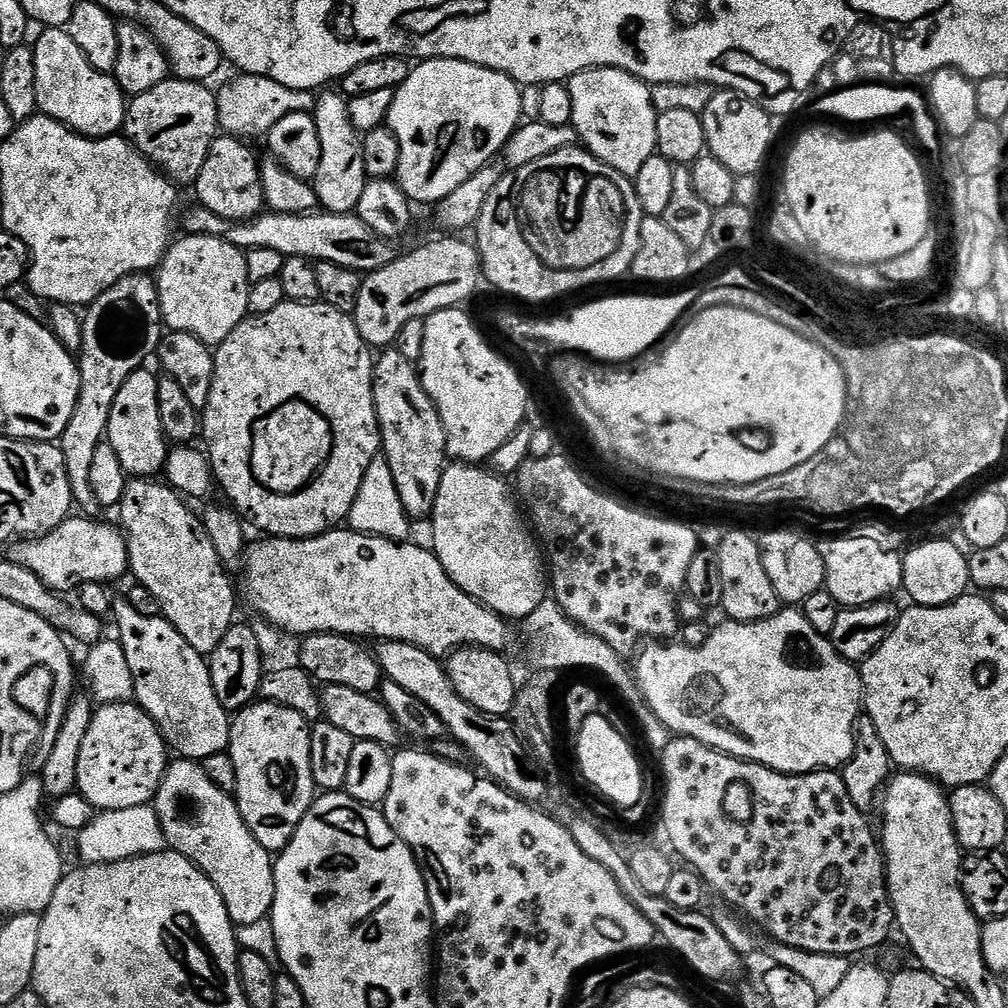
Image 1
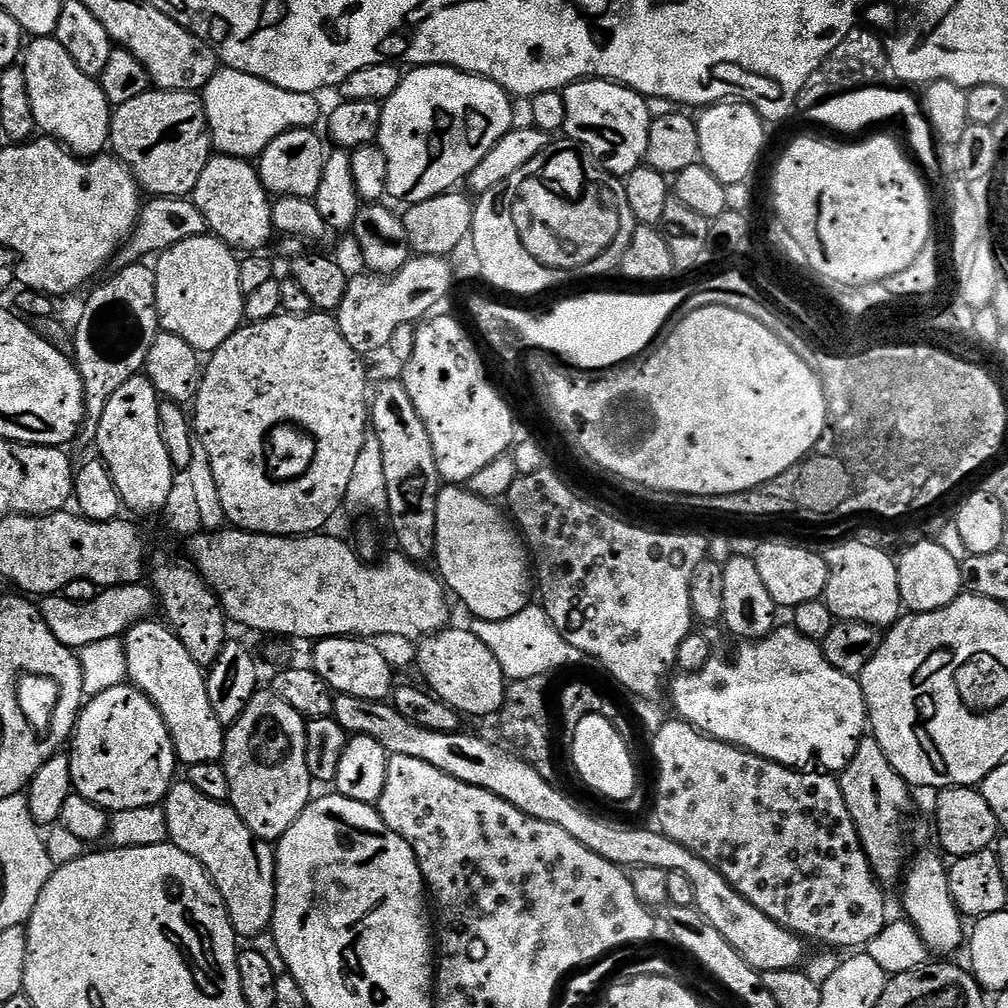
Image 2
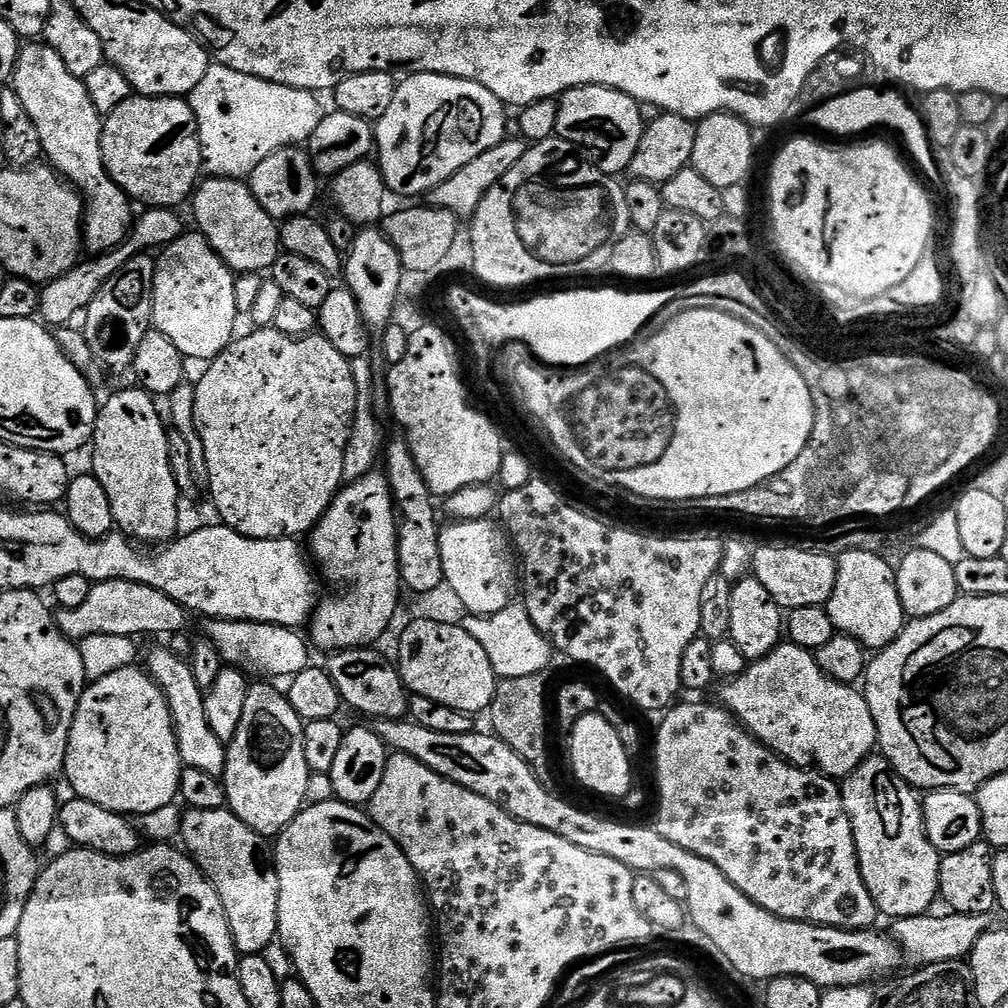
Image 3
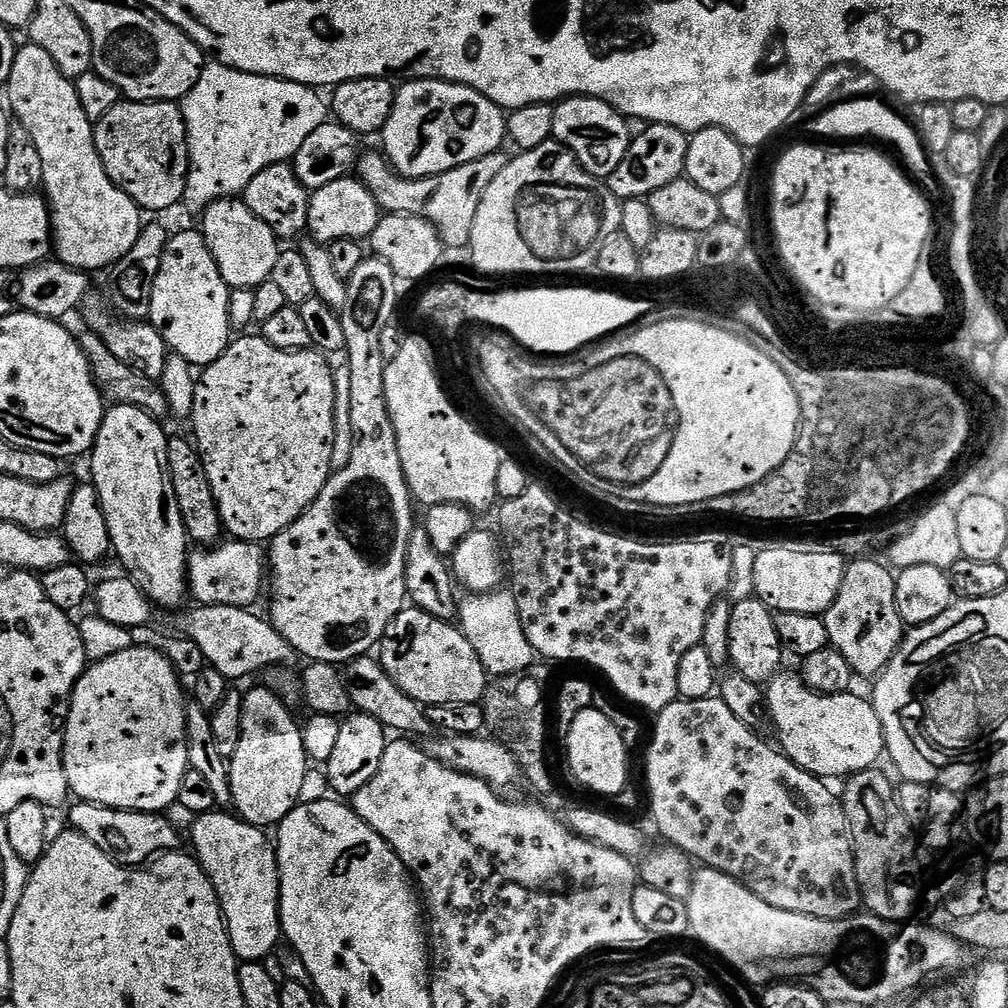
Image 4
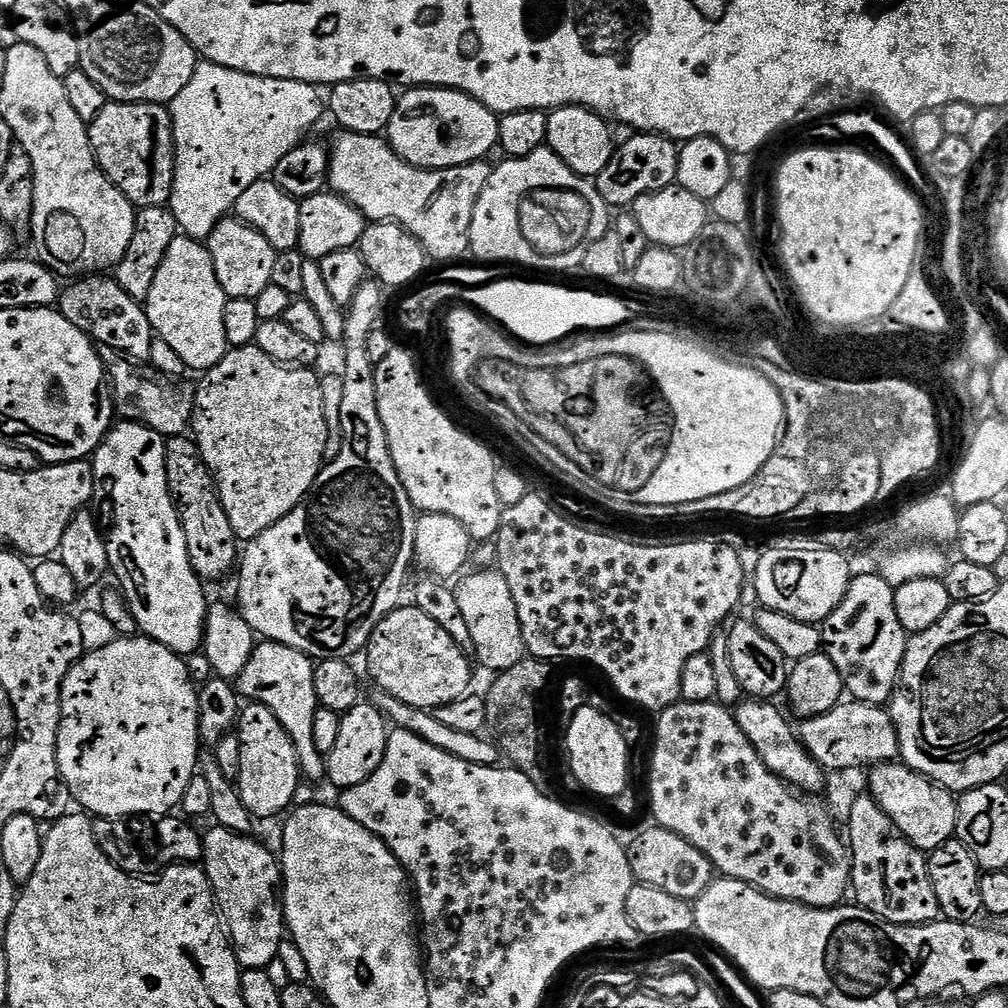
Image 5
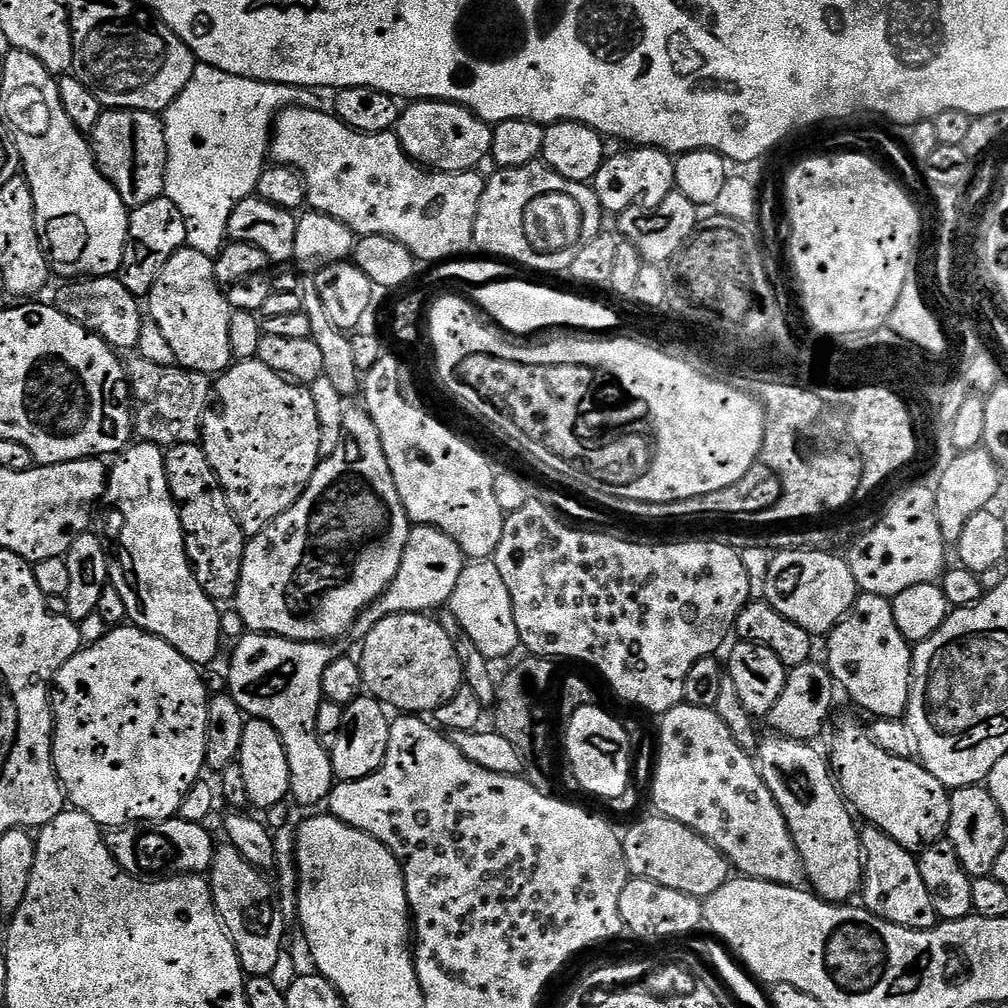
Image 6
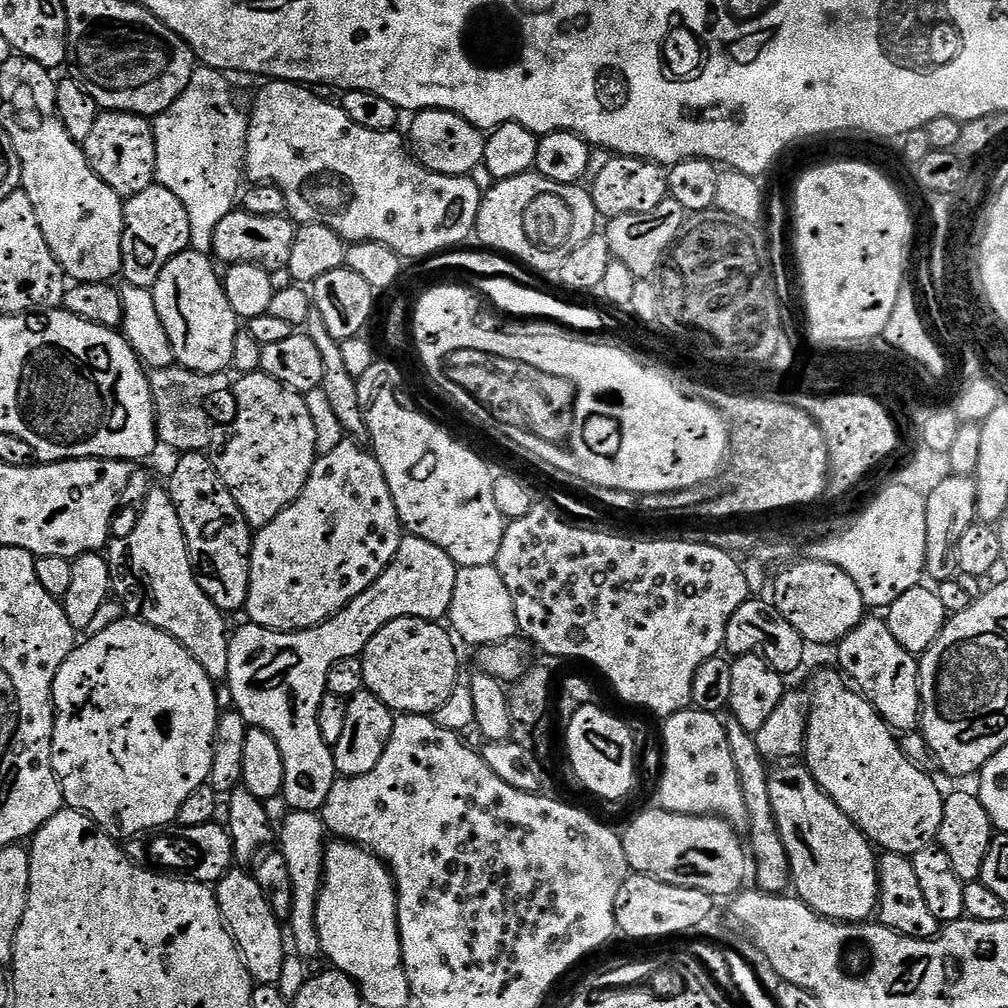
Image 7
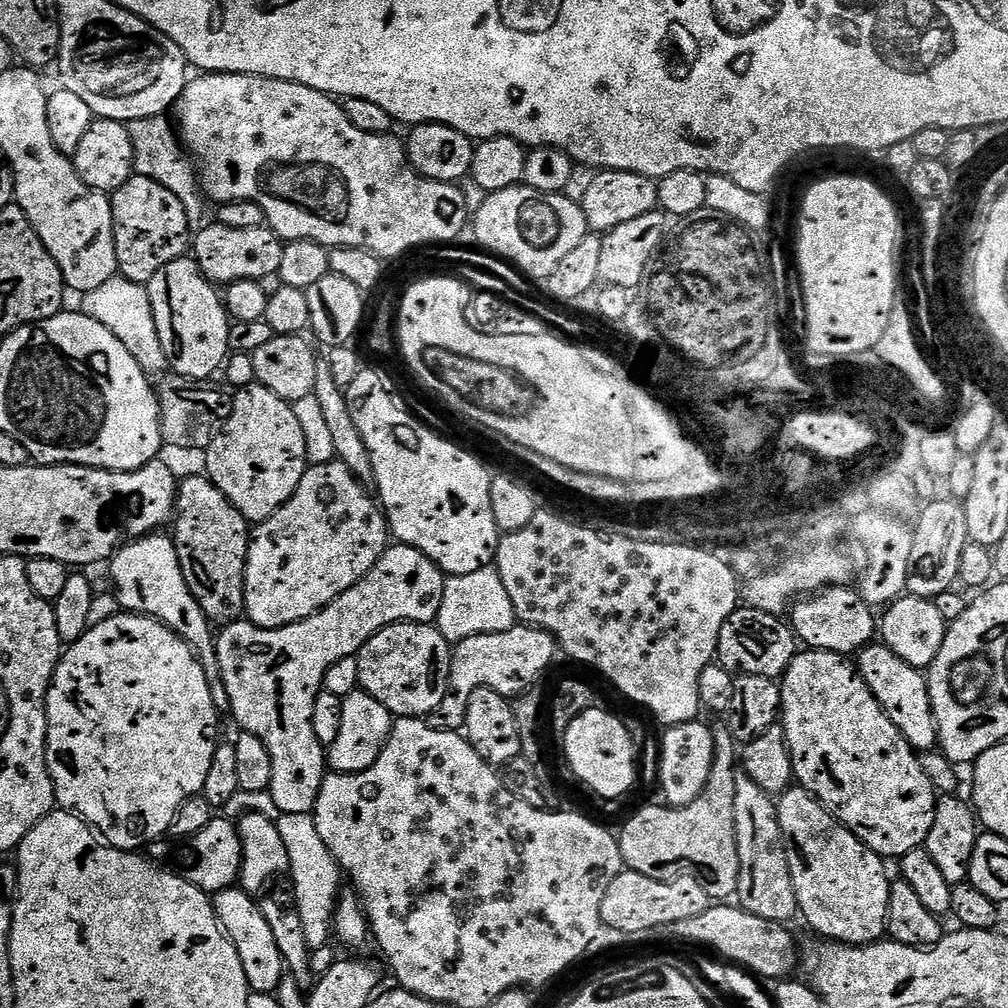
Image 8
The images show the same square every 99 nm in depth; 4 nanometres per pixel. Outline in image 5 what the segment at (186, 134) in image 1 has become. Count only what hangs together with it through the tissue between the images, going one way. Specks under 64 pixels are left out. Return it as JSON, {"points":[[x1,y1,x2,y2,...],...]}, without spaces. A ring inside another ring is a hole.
{"points":[[109,102,102,110,102,114,98,114,98,118,94,118,94,122,88,125,88,137,90,138,90,146,96,155,98,166,106,174,106,178,113,186,117,188,123,196,128,199,137,209,142,208,163,208,172,199,172,187,174,186,174,170,176,169,176,147,174,146,174,130,172,129,172,113,165,105,162,104,117,104]]}

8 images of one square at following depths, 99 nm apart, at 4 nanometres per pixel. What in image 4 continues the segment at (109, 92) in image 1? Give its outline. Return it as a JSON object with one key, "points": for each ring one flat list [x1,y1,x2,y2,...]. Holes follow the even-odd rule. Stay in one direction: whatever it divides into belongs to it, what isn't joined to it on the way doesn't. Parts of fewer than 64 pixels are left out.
{"points":[[31,42,25,45,25,48,23,45,16,49,14,71,10,73,6,85,9,104,7,107,15,123,22,125,30,138,34,138,34,146,38,146,38,155,42,158,42,192,48,201,48,211,52,218,52,247,55,259,66,266,77,268,79,272,89,274,95,274,99,268,111,269,123,256,130,254,130,246,138,242,142,210,113,182,110,174,106,174,102,158,98,158,93,121,86,118,82,102,78,102,75,83,67,80,62,70,54,66,54,58,50,58,50,54,42,50,42,46]]}

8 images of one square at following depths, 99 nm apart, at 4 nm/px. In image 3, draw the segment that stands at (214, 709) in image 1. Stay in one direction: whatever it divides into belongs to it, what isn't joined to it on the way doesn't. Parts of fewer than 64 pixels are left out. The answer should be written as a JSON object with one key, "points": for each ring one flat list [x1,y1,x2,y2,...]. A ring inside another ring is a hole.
{"points":[[156,648,148,656,146,671,164,691,168,705,172,710,172,722,176,726,176,741,180,750,180,758,184,768,206,770,206,774,223,777,224,767,228,761,228,749,210,730,210,722,206,720,204,705,205,689,194,682,191,663,180,656,175,656,168,648]]}

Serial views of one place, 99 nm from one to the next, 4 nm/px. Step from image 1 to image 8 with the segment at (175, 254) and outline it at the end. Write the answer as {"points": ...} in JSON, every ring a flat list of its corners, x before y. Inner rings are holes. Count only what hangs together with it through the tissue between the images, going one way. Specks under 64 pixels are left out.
{"points":[[181,258,162,266,162,270,154,274,146,287,169,369,175,375,197,382,204,382,216,371,217,375,230,355,230,317,217,285,204,277,195,259]]}

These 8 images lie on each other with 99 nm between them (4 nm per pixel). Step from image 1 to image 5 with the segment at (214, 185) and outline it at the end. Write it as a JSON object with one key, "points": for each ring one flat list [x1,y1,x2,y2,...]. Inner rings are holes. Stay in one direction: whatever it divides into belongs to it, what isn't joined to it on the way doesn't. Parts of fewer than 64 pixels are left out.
{"points":[[225,218,208,235,206,243,208,252,214,258,214,274,218,274,218,282,228,299,246,298,256,301,258,294,262,294,262,290,272,284,277,250,270,246,270,242,266,242,266,238,262,238,262,234,258,234,258,230,235,218]]}

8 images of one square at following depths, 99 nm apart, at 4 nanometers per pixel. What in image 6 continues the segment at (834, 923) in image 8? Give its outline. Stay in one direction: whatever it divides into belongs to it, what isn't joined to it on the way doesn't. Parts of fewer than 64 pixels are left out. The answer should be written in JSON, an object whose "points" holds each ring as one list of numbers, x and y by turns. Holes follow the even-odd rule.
{"points":[[768,734,761,739,760,746,754,753,754,759,759,767,762,782,766,782,766,790,770,790,770,794,774,794,774,802,778,802,778,810,782,810,782,818,786,818,786,824,790,830,790,834,794,838,794,844,800,855,802,866,804,867,807,883,812,883,812,885,810,885,811,891,827,903,843,905,845,902,851,901,848,899,850,899,855,892,857,895,857,893,861,891,864,883,864,850,860,842,861,829,859,827,856,828,856,824,858,825,857,817,854,815,853,809,850,807,848,801,845,800,844,793,840,791,837,781,834,779,834,772,830,767,829,757,825,755,825,753,823,756,823,754,815,748,816,746,817,745,812,742,794,740,779,734]]}

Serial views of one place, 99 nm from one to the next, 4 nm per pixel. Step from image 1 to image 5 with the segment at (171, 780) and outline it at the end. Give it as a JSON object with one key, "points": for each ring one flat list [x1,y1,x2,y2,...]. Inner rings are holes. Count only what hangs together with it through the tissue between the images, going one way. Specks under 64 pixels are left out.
{"points":[[212,826,209,832,203,833,204,859,202,867,212,884,212,895,216,898,216,907,222,917,228,939,236,952,236,961,241,969,266,969,273,959,281,955,280,943,286,940,284,922,284,905,282,903,282,873,280,862,275,851,264,844,251,840,251,835,243,832,232,832,228,828]]}

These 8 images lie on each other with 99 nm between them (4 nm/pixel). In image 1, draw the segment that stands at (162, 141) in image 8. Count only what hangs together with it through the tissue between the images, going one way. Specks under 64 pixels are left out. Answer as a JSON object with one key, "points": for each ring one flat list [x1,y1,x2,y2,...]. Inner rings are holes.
{"points":[[240,74,237,77,237,80,230,81,224,89,219,89,216,98,220,128,237,138,263,137,279,120,286,118,286,114,312,112,315,109,317,97,312,92,290,90,261,76]]}

